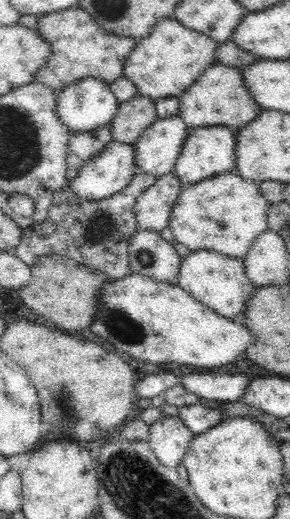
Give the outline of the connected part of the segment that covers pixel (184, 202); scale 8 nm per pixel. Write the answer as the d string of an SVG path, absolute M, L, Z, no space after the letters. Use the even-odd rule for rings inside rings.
M234 171L216 174L195 184L185 184L173 205L169 227L174 234L174 243L182 243L190 251L217 251L228 257L243 258L252 242L263 231L268 230L267 209L269 201L260 194L260 187L252 180L244 179Z

